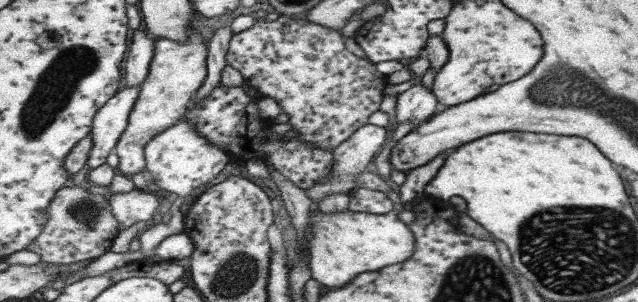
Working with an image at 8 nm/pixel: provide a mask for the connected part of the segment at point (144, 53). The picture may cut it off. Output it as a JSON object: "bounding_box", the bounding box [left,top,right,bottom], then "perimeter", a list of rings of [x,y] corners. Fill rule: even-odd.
{"bounding_box":[124,28,156,87],"perimeter":[[[146,28],[133,31],[130,54],[127,56],[124,87],[143,84],[149,75],[151,62],[156,56],[156,40]]]}

